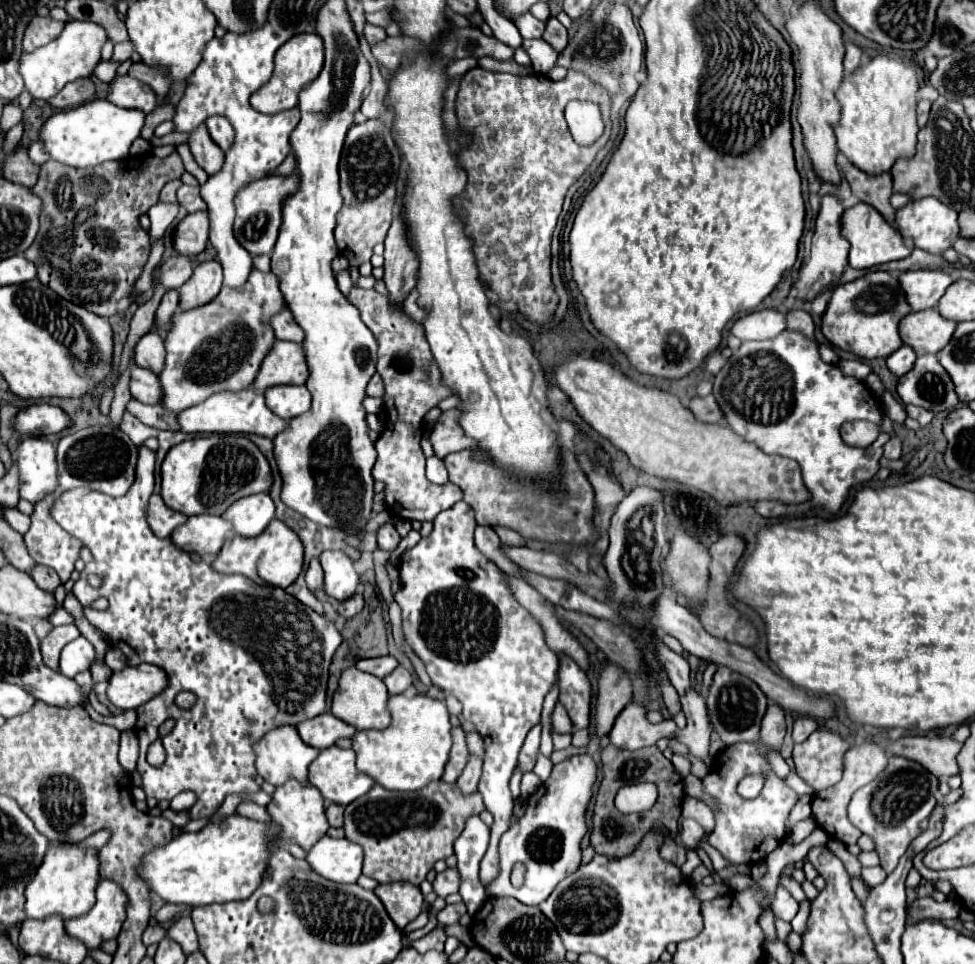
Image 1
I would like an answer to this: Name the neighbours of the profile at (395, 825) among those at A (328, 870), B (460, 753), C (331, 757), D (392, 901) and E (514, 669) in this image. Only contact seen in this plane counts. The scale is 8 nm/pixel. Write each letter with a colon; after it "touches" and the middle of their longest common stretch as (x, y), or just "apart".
A: touches (361, 849)
B: touches (447, 782)
C: touches (361, 796)
D: touches (398, 881)
E: touches (482, 799)

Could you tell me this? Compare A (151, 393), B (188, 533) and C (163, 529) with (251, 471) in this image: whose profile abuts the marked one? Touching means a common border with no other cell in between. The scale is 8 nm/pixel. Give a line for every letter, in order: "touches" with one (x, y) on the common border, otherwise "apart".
A: apart
B: touches (204, 514)
C: touches (169, 507)

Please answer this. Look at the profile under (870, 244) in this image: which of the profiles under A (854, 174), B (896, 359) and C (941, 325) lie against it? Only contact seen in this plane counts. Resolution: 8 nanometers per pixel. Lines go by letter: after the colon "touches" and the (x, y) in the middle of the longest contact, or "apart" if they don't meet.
A: touches (877, 211)
B: apart
C: apart

